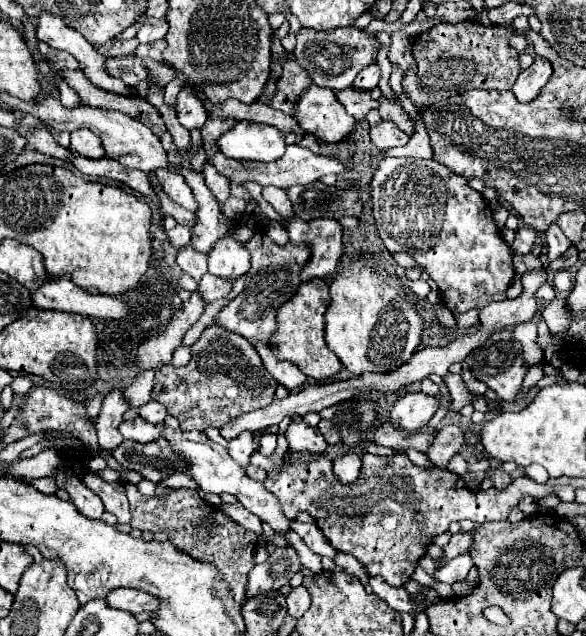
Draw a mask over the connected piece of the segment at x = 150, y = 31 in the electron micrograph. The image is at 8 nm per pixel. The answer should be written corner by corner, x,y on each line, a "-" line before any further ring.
147,18
147,22
143,24
143,28
137,32
139,42
149,44
155,40
161,40
167,34
167,20
159,20
159,18

